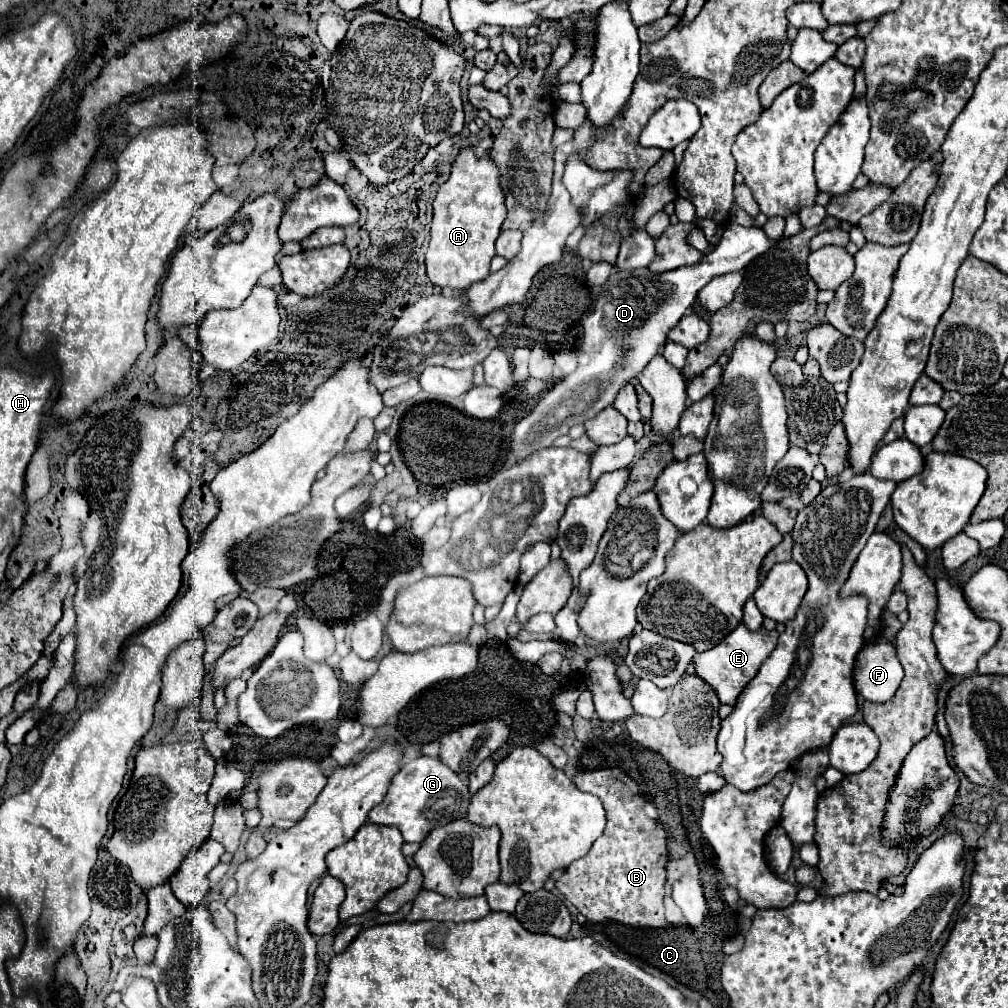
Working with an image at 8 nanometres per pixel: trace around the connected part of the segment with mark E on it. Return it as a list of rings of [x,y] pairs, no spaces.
[[[739,624],[721,644],[717,644],[715,648],[711,648],[707,652],[695,654],[693,674],[699,676],[703,682],[711,684],[711,688],[715,688],[721,704],[731,704],[733,706],[737,702],[737,696],[741,694],[741,690],[759,672],[765,658],[777,646],[777,638],[779,638],[777,630],[759,628],[759,630],[751,632],[751,630],[745,628],[745,624]]]

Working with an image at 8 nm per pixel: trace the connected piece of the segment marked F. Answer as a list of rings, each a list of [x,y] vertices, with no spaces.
[[[883,634],[869,640],[857,654],[853,684],[855,690],[871,702],[887,702],[903,680],[903,666],[897,660],[895,644]]]

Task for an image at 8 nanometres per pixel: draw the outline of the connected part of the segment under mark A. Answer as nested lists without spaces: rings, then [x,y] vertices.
[[[473,148],[461,150],[457,156],[449,180],[439,188],[437,198],[433,202],[433,222],[431,222],[431,242],[425,256],[427,264],[427,278],[433,286],[439,288],[451,288],[451,290],[465,290],[475,282],[481,282],[489,276],[489,264],[495,256],[495,240],[501,232],[501,224],[505,220],[505,198],[499,184],[499,168],[493,164],[493,160],[483,156],[477,160]]]

